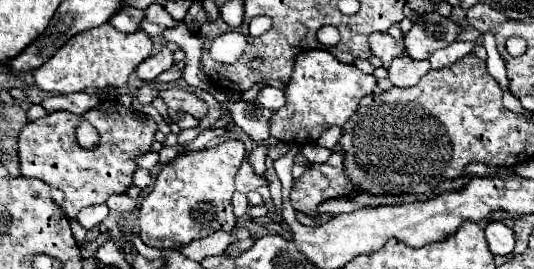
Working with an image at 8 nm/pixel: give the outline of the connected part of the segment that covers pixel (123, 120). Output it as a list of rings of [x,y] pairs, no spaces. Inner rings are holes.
[[[104,101],[96,109],[86,111],[82,117],[70,111],[54,111],[42,119],[30,121],[18,135],[18,159],[20,171],[24,177],[36,177],[50,187],[56,187],[64,193],[62,209],[72,219],[80,209],[106,203],[110,195],[126,193],[132,187],[132,175],[138,169],[136,157],[152,149],[156,141],[156,123],[150,115],[140,113],[144,121],[136,119],[140,111],[134,107],[124,107],[120,101]],[[80,119],[88,119],[100,133],[100,143],[94,149],[82,149],[76,143],[74,131]]]

